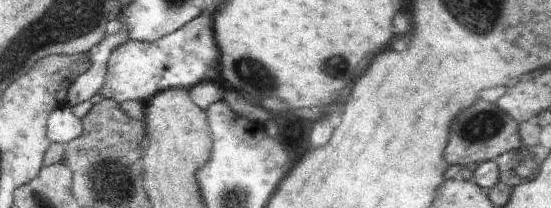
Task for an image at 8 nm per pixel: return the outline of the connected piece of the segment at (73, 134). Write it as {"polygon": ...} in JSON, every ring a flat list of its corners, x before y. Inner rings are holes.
{"polygon":[[63,104,49,115,46,129,47,138,51,142,57,142,57,144,61,142,65,145,82,135,83,125,81,120,72,112,72,109]]}

